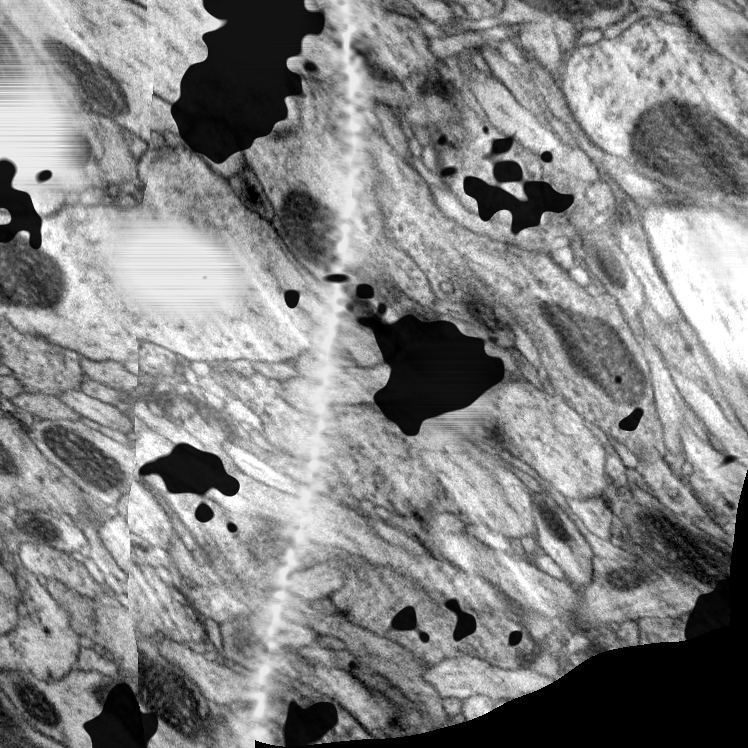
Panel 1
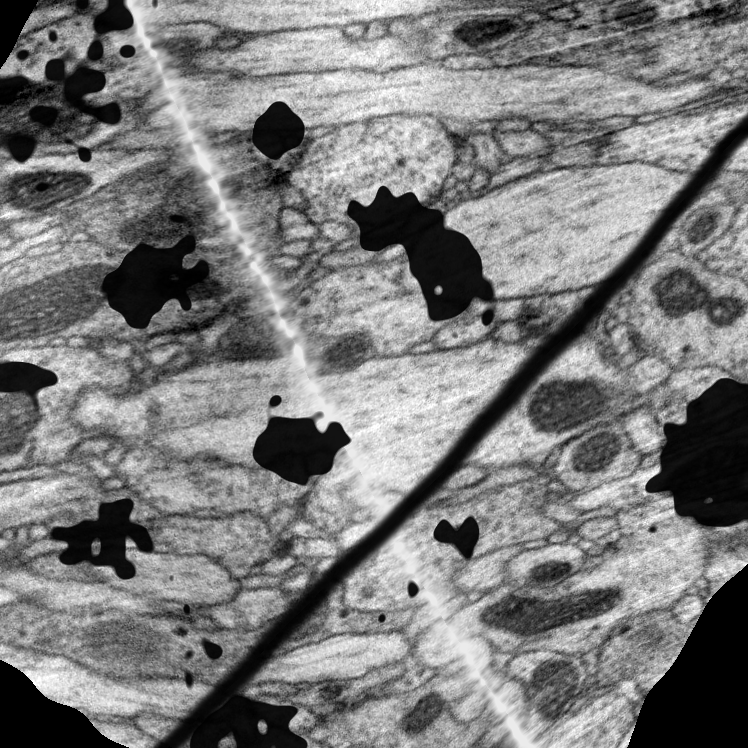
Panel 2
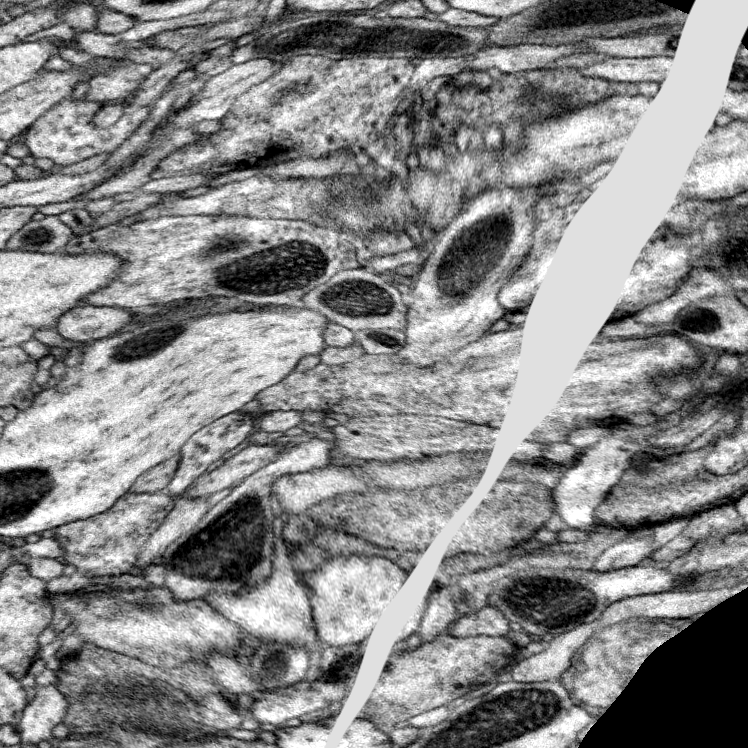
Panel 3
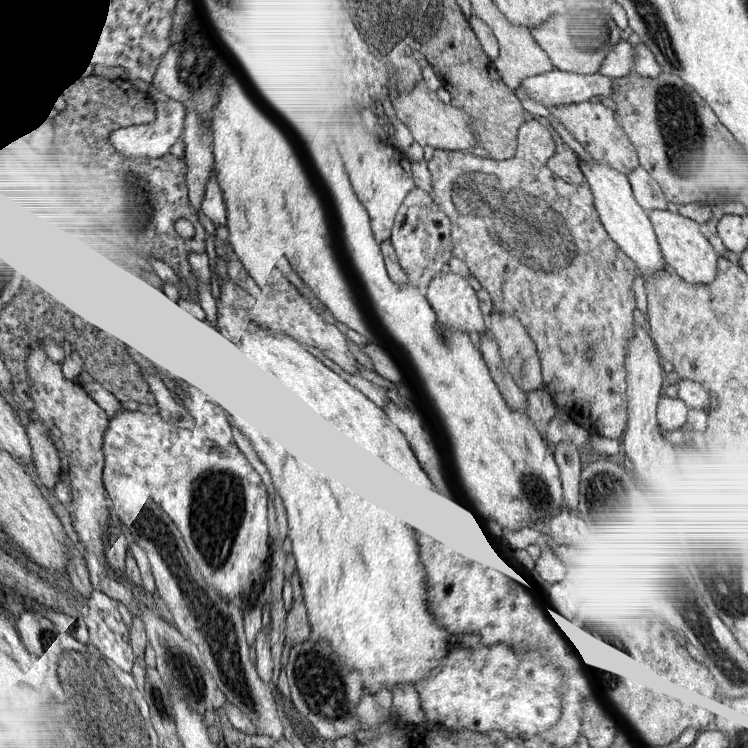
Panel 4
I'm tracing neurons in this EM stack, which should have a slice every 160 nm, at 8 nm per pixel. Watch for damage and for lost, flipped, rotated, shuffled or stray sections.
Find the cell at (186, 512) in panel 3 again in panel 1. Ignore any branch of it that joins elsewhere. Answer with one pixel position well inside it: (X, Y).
(45, 406)

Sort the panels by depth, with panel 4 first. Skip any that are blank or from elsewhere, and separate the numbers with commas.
4, 2, 1, 3

